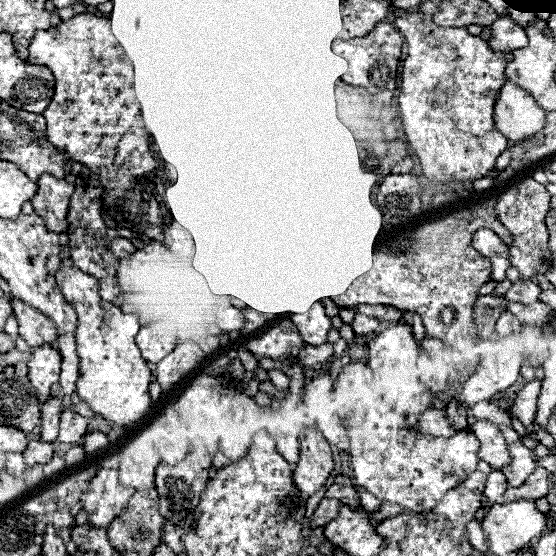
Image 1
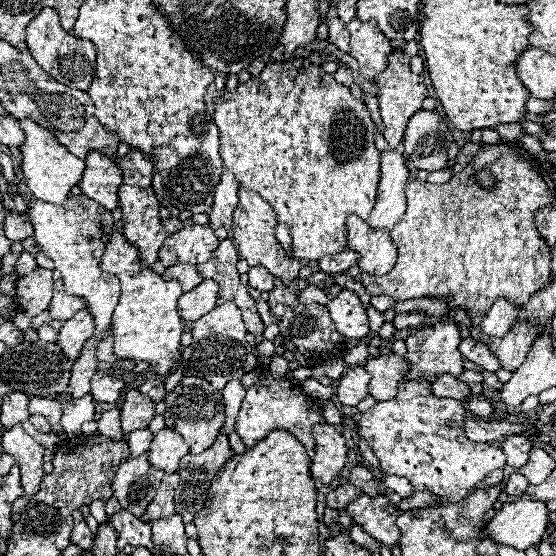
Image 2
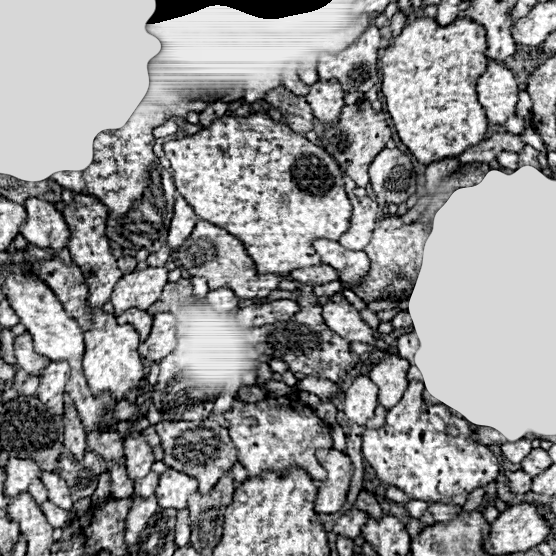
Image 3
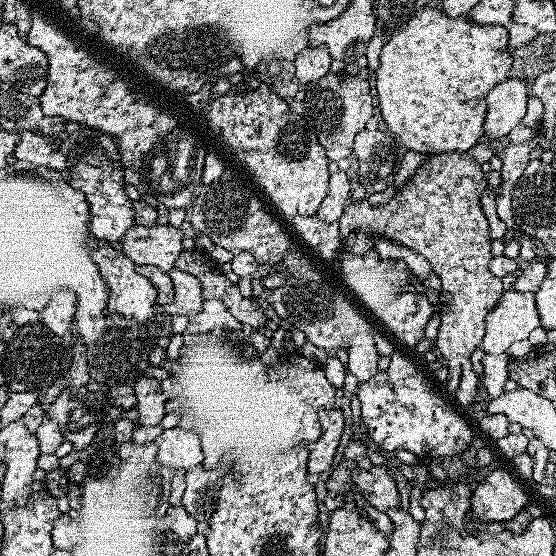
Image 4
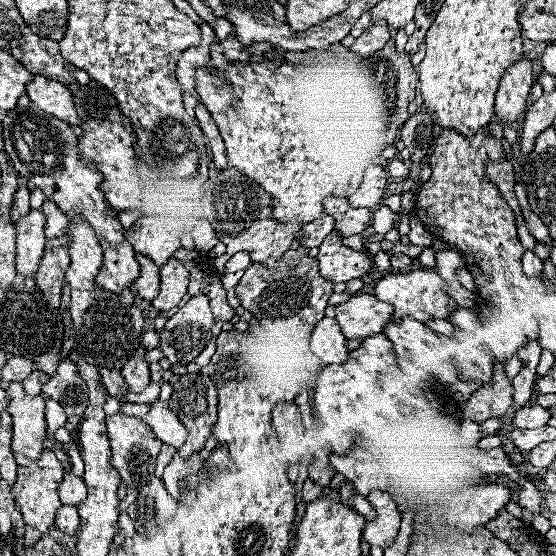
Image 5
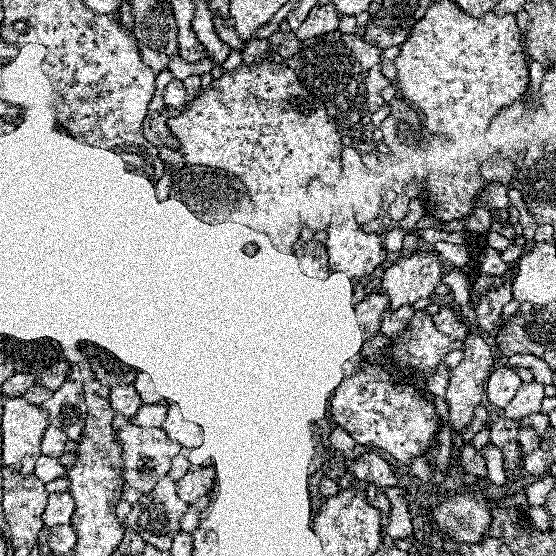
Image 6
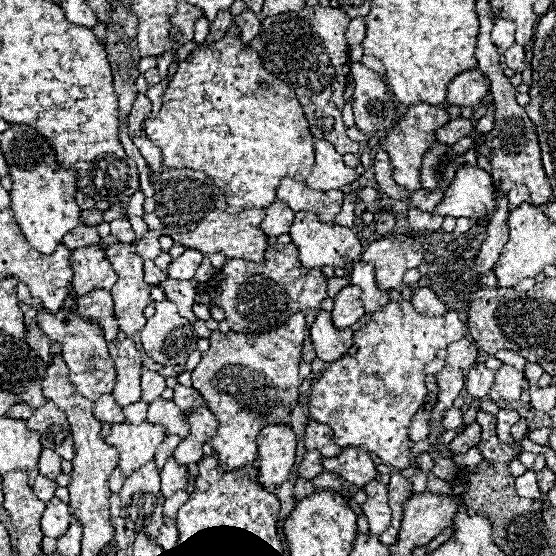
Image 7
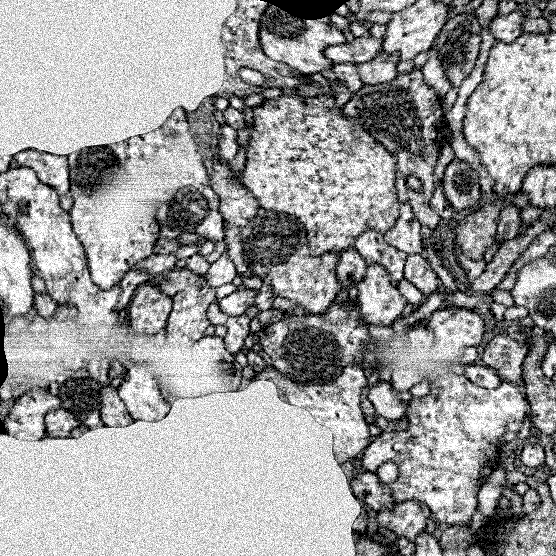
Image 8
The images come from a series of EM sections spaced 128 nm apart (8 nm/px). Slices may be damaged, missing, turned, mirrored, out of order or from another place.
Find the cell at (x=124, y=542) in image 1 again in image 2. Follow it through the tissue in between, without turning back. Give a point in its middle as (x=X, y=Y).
(x=163, y=506)

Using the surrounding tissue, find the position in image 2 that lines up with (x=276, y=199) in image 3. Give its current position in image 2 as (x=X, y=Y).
(x=317, y=163)

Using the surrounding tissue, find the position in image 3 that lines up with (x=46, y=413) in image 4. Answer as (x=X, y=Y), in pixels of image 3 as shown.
(x=54, y=478)

